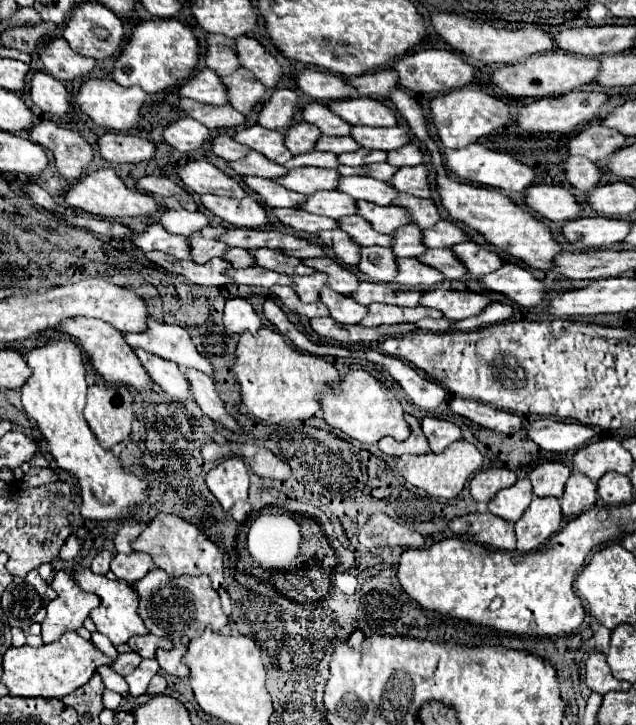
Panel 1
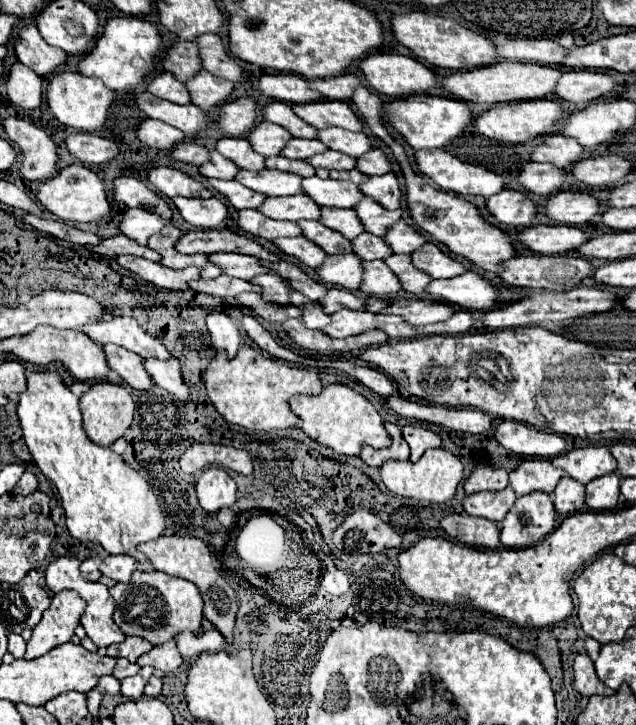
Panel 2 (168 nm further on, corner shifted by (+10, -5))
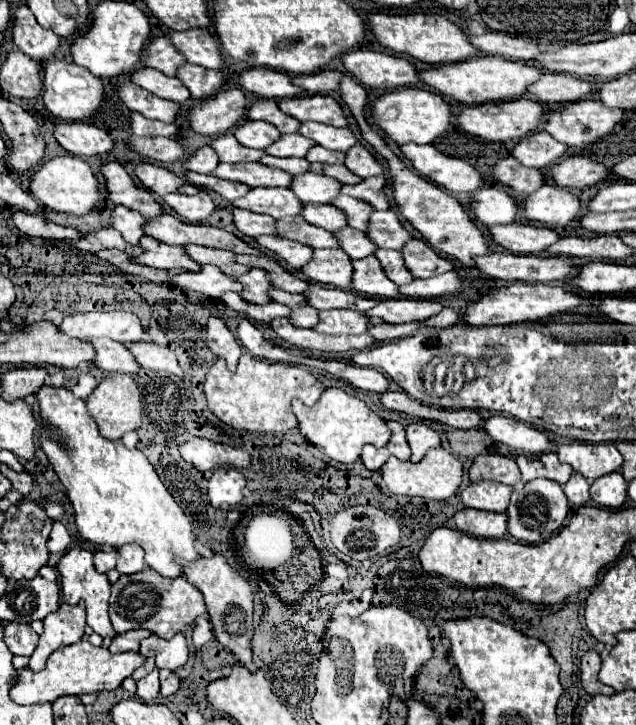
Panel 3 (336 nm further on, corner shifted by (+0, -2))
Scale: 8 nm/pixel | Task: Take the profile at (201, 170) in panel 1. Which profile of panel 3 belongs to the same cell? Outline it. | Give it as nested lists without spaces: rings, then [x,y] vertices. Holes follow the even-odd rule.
[[[140,163],[140,165],[136,165],[134,177],[142,183],[144,189],[154,191],[160,197],[164,197],[166,193],[186,193],[186,195],[192,195],[192,193],[200,191],[198,187],[190,185],[188,181],[180,179],[178,175],[166,171],[164,167],[158,167],[154,163]]]

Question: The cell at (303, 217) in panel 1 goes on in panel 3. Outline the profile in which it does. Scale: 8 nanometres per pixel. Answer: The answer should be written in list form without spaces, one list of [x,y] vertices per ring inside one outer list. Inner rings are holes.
[[[234,209],[232,211],[232,221],[238,227],[240,233],[248,237],[260,237],[260,235],[274,235],[274,219],[266,215],[256,215],[252,211],[242,211]]]

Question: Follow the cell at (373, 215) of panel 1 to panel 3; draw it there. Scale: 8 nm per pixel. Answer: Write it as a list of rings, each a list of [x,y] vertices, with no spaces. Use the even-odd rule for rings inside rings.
[[[302,205],[300,215],[310,225],[322,227],[326,231],[336,231],[336,229],[346,227],[344,213],[340,213],[340,209],[336,209],[334,205]]]

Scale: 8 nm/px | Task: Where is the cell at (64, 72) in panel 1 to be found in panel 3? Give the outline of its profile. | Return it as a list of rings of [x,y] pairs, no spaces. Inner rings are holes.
[[[18,5],[14,11],[14,21],[12,21],[12,41],[16,47],[32,57],[34,61],[46,61],[54,57],[54,51],[60,43],[60,37],[56,33],[44,29],[38,25],[34,19],[32,11],[26,5]]]

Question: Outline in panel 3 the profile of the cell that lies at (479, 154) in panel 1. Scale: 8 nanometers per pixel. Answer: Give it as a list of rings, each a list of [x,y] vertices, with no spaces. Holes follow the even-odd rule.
[[[406,143],[406,145],[400,145],[400,151],[420,175],[428,177],[432,183],[448,191],[472,193],[486,185],[480,173],[472,165],[468,165],[464,159],[446,157],[440,151],[436,151],[432,145]]]

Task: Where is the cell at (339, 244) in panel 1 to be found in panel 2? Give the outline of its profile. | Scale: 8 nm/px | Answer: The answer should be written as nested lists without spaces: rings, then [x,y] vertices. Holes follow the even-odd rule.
[[[296,236],[296,238],[282,238],[282,240],[274,240],[274,244],[290,254],[296,256],[302,264],[310,266],[310,268],[320,268],[326,260],[326,252],[322,248],[318,248],[318,244],[314,244],[312,240],[308,240],[306,236]]]

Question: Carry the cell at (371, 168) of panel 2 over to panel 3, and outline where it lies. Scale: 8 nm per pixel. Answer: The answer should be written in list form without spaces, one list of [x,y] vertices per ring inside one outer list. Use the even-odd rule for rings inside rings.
[[[360,143],[352,145],[352,147],[346,151],[344,165],[346,165],[354,175],[360,175],[362,179],[382,173],[382,167],[378,165],[378,161],[376,161]]]

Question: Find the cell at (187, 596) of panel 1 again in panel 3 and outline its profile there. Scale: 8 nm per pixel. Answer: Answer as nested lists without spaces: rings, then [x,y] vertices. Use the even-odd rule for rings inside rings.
[[[146,567],[134,575],[120,575],[120,579],[112,583],[108,615],[116,633],[122,633],[112,639],[108,649],[112,653],[126,653],[138,651],[140,641],[150,635],[148,631],[152,631],[158,637],[172,639],[176,633],[182,631],[184,625],[190,625],[196,617],[206,615],[206,605],[202,601],[202,593],[196,587],[192,587],[192,583],[188,583],[186,577],[166,579],[150,567]]]

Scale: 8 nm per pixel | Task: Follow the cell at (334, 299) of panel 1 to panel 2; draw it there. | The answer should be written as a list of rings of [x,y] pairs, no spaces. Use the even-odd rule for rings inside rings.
[[[304,302],[304,304],[298,304],[298,306],[304,312],[304,316],[302,316],[304,324],[312,330],[322,330],[324,326],[328,326],[332,322],[332,316],[326,314],[318,302]]]

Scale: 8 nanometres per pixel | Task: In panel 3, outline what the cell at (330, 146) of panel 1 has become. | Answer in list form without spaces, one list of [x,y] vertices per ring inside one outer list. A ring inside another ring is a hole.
[[[292,133],[292,135],[282,135],[278,141],[268,145],[264,151],[274,157],[306,157],[306,153],[312,145],[316,145],[316,143],[308,141],[306,137],[302,137],[298,133]]]

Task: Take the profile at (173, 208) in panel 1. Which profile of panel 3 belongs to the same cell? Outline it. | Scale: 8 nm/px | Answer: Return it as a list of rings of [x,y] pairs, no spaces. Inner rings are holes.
[[[120,205],[112,207],[110,227],[116,229],[116,231],[120,231],[120,235],[124,237],[124,241],[128,241],[130,245],[138,245],[140,237],[144,235],[142,233],[142,225],[144,225],[144,219],[142,219],[140,213],[124,209]]]

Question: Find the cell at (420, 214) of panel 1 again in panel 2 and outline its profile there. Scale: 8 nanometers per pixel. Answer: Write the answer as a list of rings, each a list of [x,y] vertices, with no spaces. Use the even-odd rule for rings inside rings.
[[[372,198],[362,200],[362,204],[358,204],[358,208],[354,208],[354,210],[358,212],[364,228],[376,236],[386,236],[390,226],[396,224],[398,220],[402,220],[402,216],[404,216],[404,210],[400,210],[400,208],[386,210]]]

